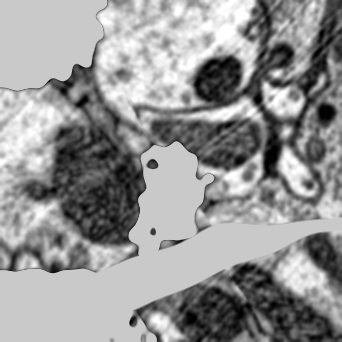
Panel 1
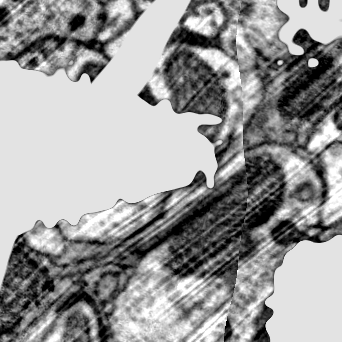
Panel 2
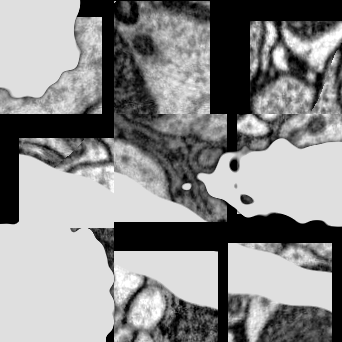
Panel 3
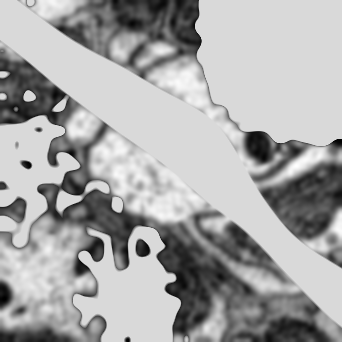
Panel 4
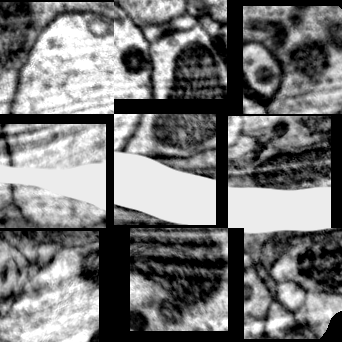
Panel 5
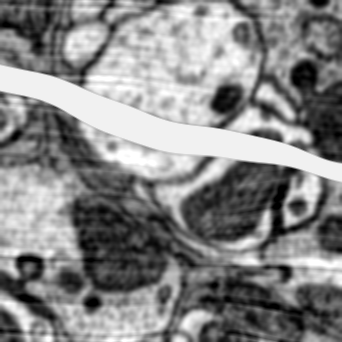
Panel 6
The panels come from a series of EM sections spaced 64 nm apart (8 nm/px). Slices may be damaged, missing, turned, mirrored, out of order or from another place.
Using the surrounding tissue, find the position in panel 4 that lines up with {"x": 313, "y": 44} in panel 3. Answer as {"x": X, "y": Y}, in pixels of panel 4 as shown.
{"x": 318, "y": 160}

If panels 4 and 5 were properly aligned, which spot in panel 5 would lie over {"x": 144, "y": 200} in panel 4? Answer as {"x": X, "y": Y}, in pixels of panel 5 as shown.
{"x": 84, "y": 208}

